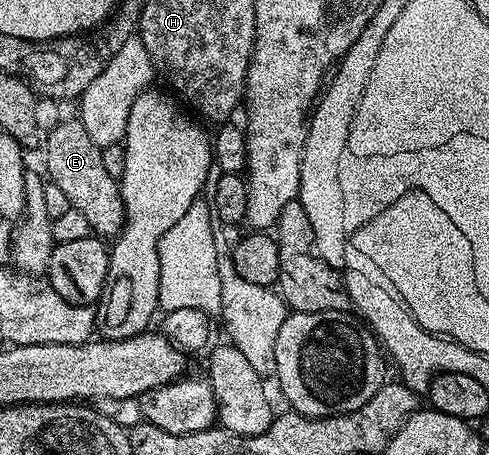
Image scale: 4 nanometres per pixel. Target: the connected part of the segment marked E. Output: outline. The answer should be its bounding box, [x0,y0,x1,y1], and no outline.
[43,119,124,239]

